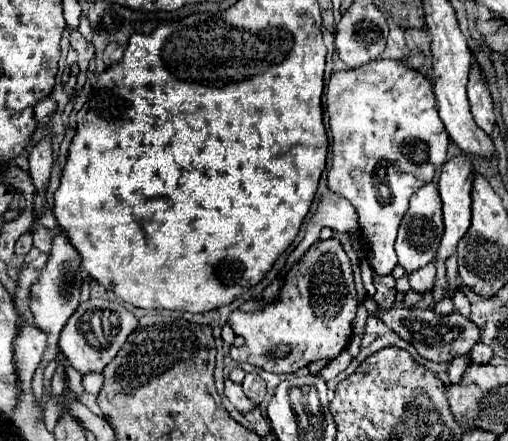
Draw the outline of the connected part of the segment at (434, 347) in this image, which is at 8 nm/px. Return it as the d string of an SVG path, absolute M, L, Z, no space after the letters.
M392 308L382 314L384 324L394 330L402 340L410 342L418 354L432 362L448 362L456 356L464 356L472 350L472 346L478 342L480 328L460 312L452 314L436 314L434 310L422 310L422 308Z

